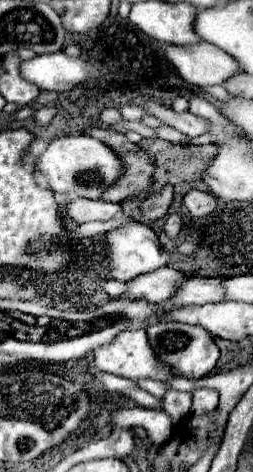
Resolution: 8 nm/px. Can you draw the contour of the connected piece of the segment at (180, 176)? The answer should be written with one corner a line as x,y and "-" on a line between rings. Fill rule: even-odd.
152,138
152,140
142,140
138,146
146,148
146,152
150,152
150,156
154,156
156,160
156,172
154,172
154,182
156,184
172,184
174,186
174,204
172,204
172,212
180,210
182,198
186,196
186,192
190,192
192,188
206,188
204,182
204,174
208,170
208,166
212,164
214,156
218,154
218,146
216,144
204,144
204,146
182,146
182,144
172,144
166,142
162,138

